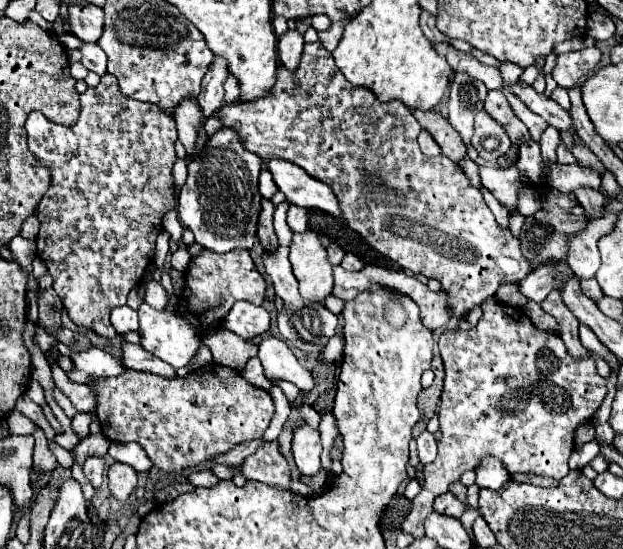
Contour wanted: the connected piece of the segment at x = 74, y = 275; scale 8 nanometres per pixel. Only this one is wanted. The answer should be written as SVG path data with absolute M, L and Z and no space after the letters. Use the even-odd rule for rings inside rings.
M104 73L102 75L102 81L98 87L92 87L92 89L86 89L80 97L82 101L82 115L80 115L80 121L78 125L74 127L64 127L64 125L58 125L46 117L42 117L42 113L38 111L32 111L28 115L28 121L26 121L26 131L28 131L28 147L30 151L34 153L34 157L46 165L50 169L50 189L46 191L46 195L42 197L42 203L38 205L36 209L36 217L40 219L40 233L36 237L36 245L38 245L38 257L42 257L42 261L46 263L52 279L54 279L54 291L58 293L58 297L62 299L70 319L76 323L76 325L84 325L84 327L90 327L94 329L96 333L104 335L104 337L114 337L116 331L110 323L110 311L114 307L120 307L120 305L126 305L126 295L132 287L136 287L150 261L154 259L154 251L156 251L156 237L162 233L162 217L170 211L170 209L176 209L176 189L174 189L174 177L172 177L172 165L174 165L174 143L176 143L176 125L174 125L174 119L172 115L168 115L166 111L162 111L158 105L152 105L152 103L142 103L142 101L136 101L132 97L126 97L122 95L122 91L118 89L118 79L114 79L114 75L110 73Z

